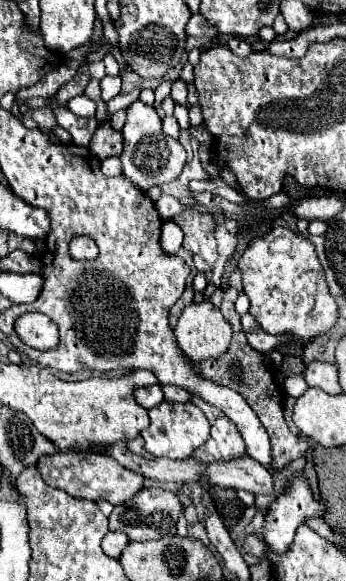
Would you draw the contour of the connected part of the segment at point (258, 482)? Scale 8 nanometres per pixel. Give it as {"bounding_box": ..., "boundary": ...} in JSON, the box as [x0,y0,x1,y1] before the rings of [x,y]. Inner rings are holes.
{"bounding_box":[208,457,274,495],"boundary":[[[252,457],[234,459],[232,463],[212,463],[212,467],[208,469],[208,479],[212,479],[212,485],[244,489],[254,495],[274,493],[272,477],[268,475],[268,471],[264,471],[264,467],[260,467],[260,463],[252,461]]]}

